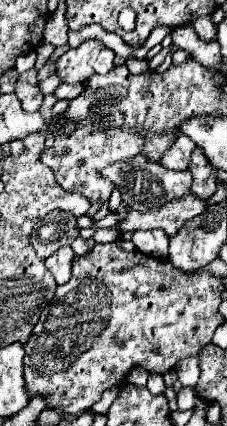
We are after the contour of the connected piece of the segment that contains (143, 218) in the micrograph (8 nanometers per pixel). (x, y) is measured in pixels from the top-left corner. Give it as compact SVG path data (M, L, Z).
M187 195L185 199L173 199L173 201L165 203L157 211L147 211L147 213L129 211L127 219L123 223L119 221L119 229L123 233L135 231L135 229L163 229L169 237L173 237L173 233L185 221L189 221L195 215L199 215L201 211L205 211L205 207L207 207L207 201L193 199L193 195Z

